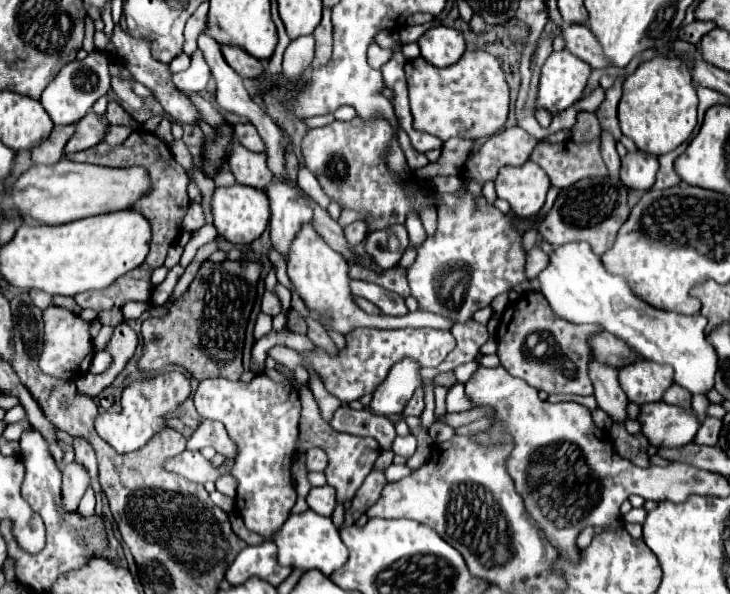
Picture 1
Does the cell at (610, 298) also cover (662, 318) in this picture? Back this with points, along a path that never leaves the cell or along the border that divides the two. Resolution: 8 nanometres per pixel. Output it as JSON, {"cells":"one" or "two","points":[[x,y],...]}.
{"cells":"one","points":[[620,290]]}

